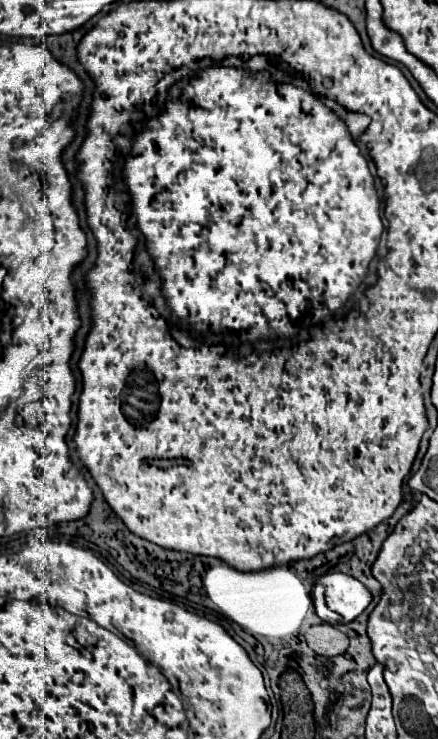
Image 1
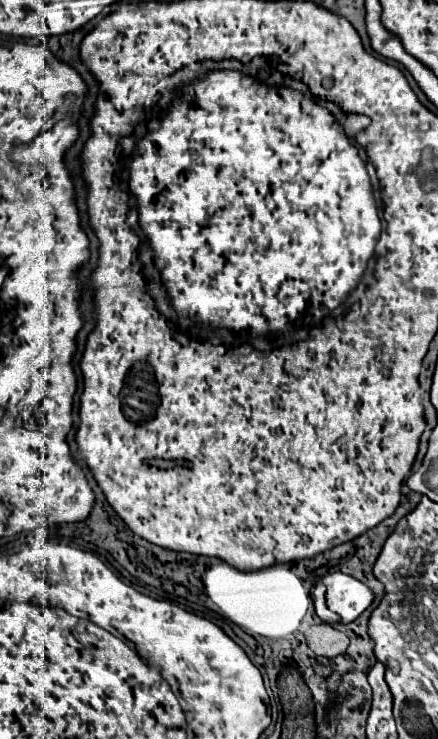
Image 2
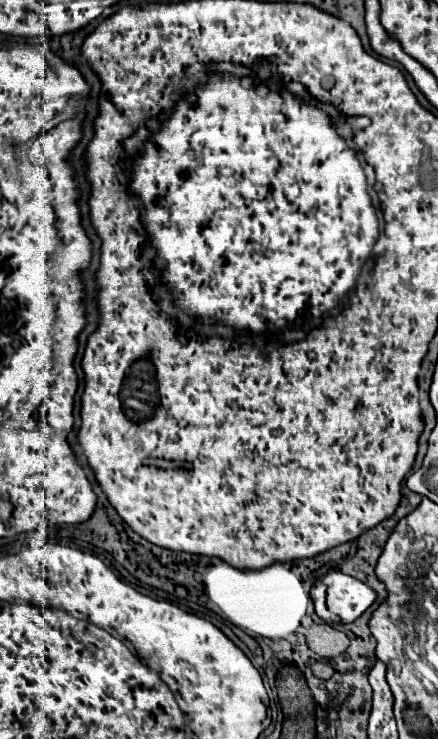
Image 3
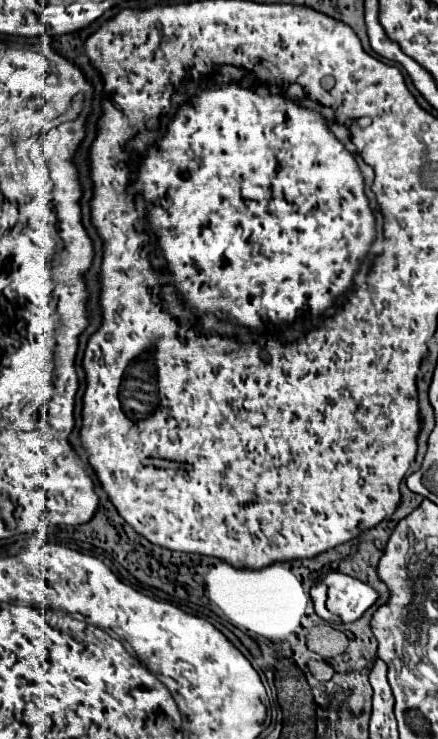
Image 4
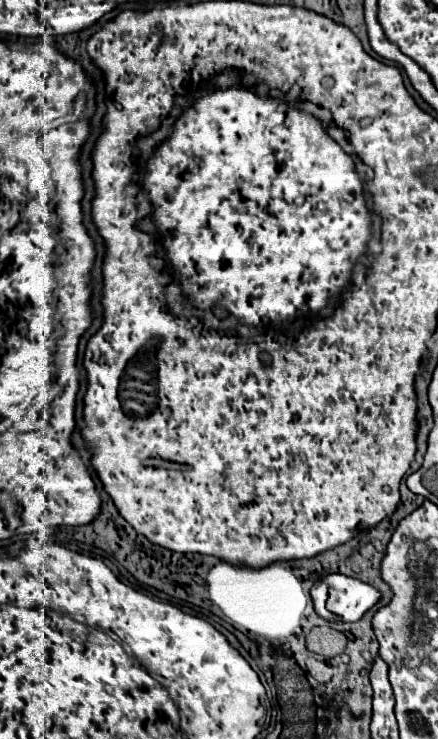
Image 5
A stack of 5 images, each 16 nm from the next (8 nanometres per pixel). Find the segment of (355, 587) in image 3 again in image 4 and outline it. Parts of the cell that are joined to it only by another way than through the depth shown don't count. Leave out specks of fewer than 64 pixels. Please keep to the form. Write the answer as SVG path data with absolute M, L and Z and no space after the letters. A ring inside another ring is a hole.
M340 572L328 574L324 582L328 584L326 608L338 614L342 622L356 622L380 596L372 586Z

